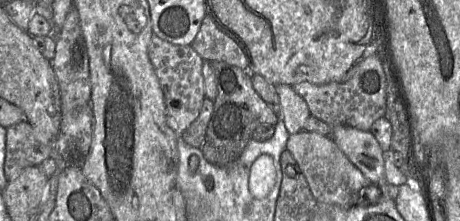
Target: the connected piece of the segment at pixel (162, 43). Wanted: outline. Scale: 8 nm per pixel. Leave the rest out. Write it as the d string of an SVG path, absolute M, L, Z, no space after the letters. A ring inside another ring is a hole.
M154 34L148 53L163 91L168 124L178 138L196 120L206 98L202 74L204 60L190 45L174 45Z

